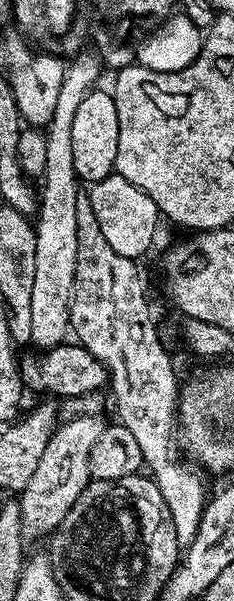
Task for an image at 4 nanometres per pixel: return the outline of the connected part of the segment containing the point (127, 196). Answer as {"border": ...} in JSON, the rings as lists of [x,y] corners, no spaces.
{"border":[[[112,173],[100,182],[90,183],[89,197],[93,204],[93,214],[97,216],[97,224],[101,224],[101,232],[113,252],[126,258],[136,260],[155,242],[155,227],[161,223],[161,215],[157,204],[137,184],[129,184],[125,176]]]}

